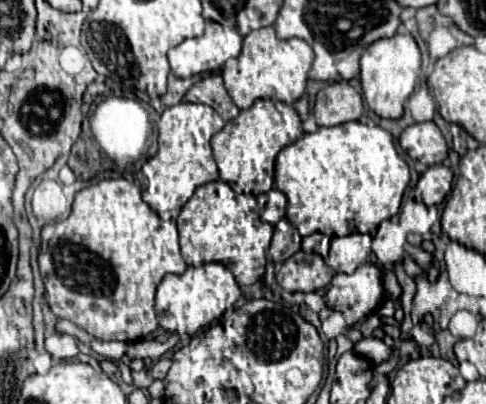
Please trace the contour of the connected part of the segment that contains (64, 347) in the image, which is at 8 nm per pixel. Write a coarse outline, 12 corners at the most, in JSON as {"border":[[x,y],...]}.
{"border":[[54,332],[46,336],[46,350],[54,360],[78,354],[74,336]]}

